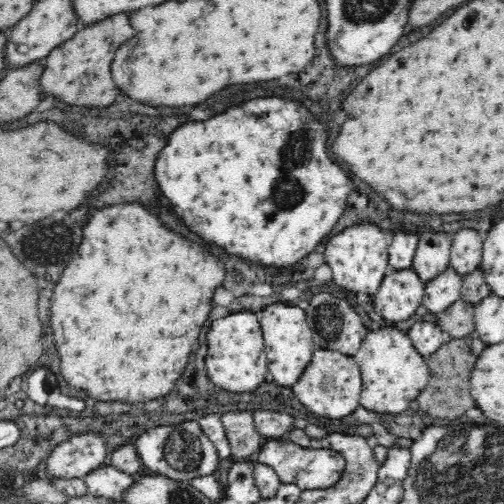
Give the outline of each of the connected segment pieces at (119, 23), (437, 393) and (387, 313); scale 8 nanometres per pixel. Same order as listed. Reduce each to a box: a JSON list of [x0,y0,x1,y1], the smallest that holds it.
[[40,14,134,106],[416,332,487,418],[372,268,425,322]]

